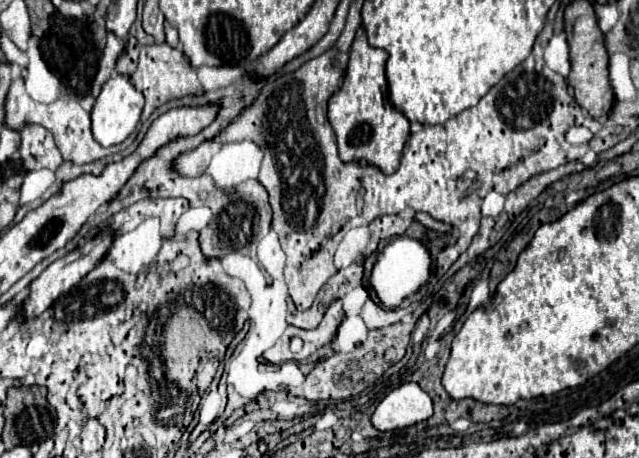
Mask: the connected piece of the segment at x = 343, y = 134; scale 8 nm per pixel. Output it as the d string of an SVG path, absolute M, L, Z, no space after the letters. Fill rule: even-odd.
M360 27L350 49L344 83L330 99L328 119L334 127L342 161L348 163L366 159L370 165L376 165L382 169L382 173L390 175L400 165L402 149L410 135L410 121L388 99L388 87L384 87L388 85L384 73L386 59L388 53L384 49L370 47L366 31Z

